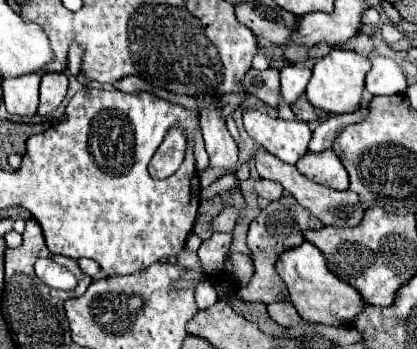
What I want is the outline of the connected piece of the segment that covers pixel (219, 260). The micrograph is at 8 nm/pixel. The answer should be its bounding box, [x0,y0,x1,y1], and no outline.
[198,233,232,275]

